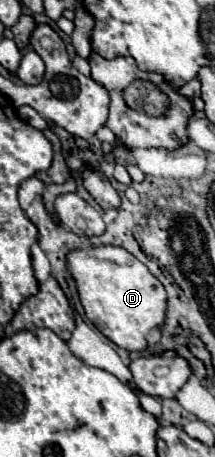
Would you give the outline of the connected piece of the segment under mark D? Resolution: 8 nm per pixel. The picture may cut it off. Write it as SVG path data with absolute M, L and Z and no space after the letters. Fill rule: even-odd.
M120 246L70 250L66 254L66 266L76 282L88 320L116 346L126 350L144 350L146 332L160 326L166 314L166 290L150 270Z

